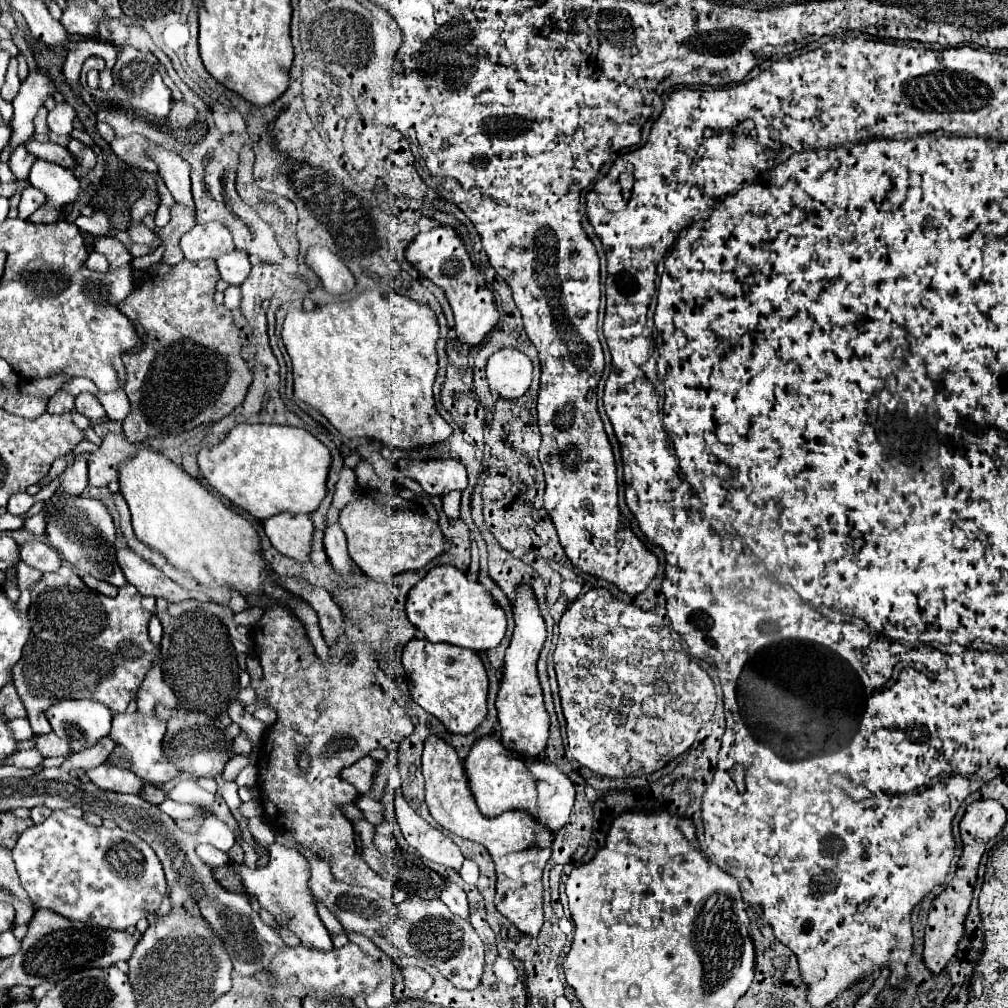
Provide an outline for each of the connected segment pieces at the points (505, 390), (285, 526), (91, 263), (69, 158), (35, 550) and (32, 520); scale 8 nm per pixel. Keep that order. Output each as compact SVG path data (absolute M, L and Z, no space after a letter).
M513 347L495 351L487 361L489 387L505 399L523 397L531 385L531 373L531 359Z
M279 513L263 521L265 535L269 537L271 545L301 563L309 561L311 543L313 543L313 521L309 515L293 515L293 513Z
M91 253L89 255L89 259L87 259L87 267L89 269L95 269L95 271L107 271L109 269L109 263L107 263L107 259L105 259L105 255L101 255L101 253Z
M29 139L29 141L25 143L25 147L27 147L27 151L33 153L35 157L41 157L41 159L47 159L47 161L53 161L53 163L59 163L59 165L63 165L63 167L75 167L75 163L77 163L75 157L69 153L67 147L61 147L61 145L51 143L51 141L39 143L39 141L35 141L35 139Z
M33 539L33 541L27 541L21 545L21 561L39 569L41 573L57 571L63 563L59 553L55 549L51 549L47 543L43 543L41 539Z
M39 513L35 517L27 517L23 527L33 535L33 537L41 537L45 533L45 513Z

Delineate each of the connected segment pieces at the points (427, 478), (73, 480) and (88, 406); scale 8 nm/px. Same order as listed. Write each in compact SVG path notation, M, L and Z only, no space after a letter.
M401 459L399 469L405 477L415 479L429 495L445 497L449 491L463 491L467 487L465 465L457 459Z
M75 461L73 467L63 473L59 493L81 495L85 491L85 487L87 487L87 461Z
M79 393L75 397L75 411L89 417L89 419L101 419L105 415L103 405L93 393Z

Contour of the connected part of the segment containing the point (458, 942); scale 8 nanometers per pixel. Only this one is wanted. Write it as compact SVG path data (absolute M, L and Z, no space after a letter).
M411 895L399 905L399 909L399 919L395 923L389 923L381 935L391 939L405 955L417 957L423 963L439 969L441 975L447 977L457 989L475 989L483 975L485 953L483 941L479 939L471 923L461 919L459 915L453 915L449 907L439 899L425 901L417 895Z

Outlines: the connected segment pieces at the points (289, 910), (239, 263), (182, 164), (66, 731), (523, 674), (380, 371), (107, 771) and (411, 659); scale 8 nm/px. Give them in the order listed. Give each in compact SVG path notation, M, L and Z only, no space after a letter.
M271 845L269 847L269 863L261 869L249 871L247 867L239 869L239 875L245 883L245 889L249 895L257 897L261 907L267 909L275 919L279 919L289 931L293 931L305 947L319 947L323 951L329 951L333 947L331 935L321 923L315 907L313 893L309 889L309 863L307 859L297 851L289 849L285 845Z
M231 251L221 255L217 259L217 269L221 273L221 279L229 285L241 285L251 273L249 257L243 251Z
M153 145L149 149L149 155L157 161L159 173L163 177L167 189L175 197L175 201L185 205L187 209L195 211L193 197L191 197L191 179L189 179L191 165L185 159L181 159L177 153L171 153L171 151L157 147L157 145Z
M63 699L47 711L47 719L53 731L65 739L73 751L83 751L109 735L113 715L99 701Z
M519 583L515 587L515 599L511 601L511 607L513 607L515 631L511 637L511 645L505 651L503 679L497 695L501 741L509 751L537 759L549 739L549 713L545 711L543 691L537 679L537 659L547 637L547 627L529 583Z
M371 289L365 291L353 299L341 301L341 303L329 303L323 307L317 307L313 311L289 311L285 321L283 321L283 329L281 329L281 339L283 345L291 357L293 363L293 377L295 377L295 397L307 405L311 405L313 409L317 409L321 415L325 415L329 419L329 423L345 437L365 437L365 439L375 439L381 441L389 447L397 447L397 449L419 449L425 445L435 445L435 443L443 443L453 435L451 425L437 413L435 409L435 401L433 401L433 383L435 383L435 375L437 375L437 341L439 341L439 325L435 319L435 313L431 311L431 307L411 301L403 295L387 293L385 289Z
M103 763L95 769L87 771L89 779L107 791L117 791L117 793L141 793L143 789L143 779L139 779L133 771L115 767L111 763Z
M411 639L403 647L401 655L403 669L407 673L407 685L411 699L421 705L427 713L439 717L439 721L453 733L471 733L487 715L487 671L483 667L481 657L475 651L453 647L449 643L431 643L427 639Z

